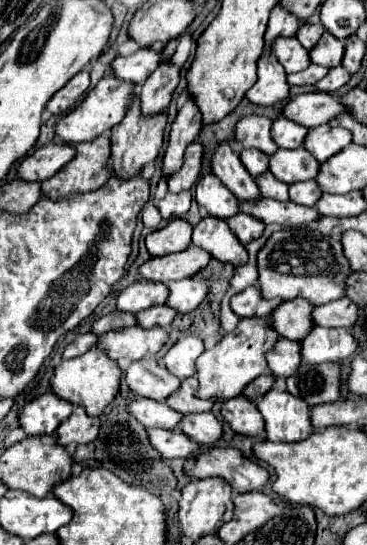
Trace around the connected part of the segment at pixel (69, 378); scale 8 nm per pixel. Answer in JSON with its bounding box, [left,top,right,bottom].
[49,349,121,417]

